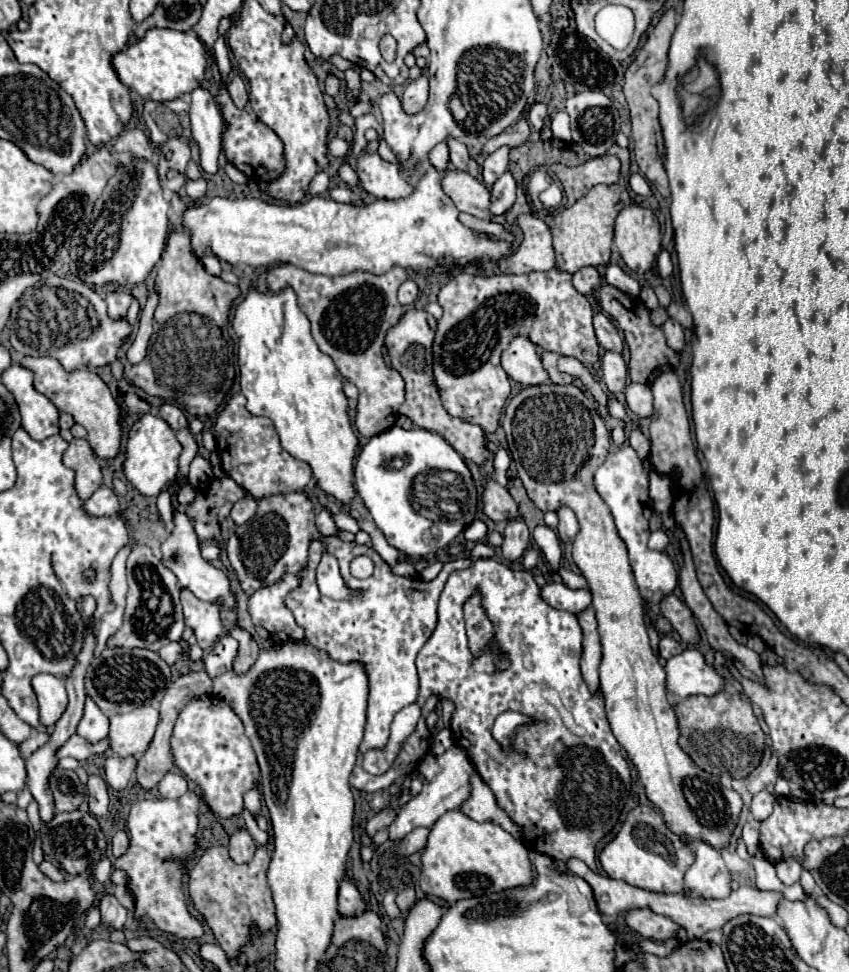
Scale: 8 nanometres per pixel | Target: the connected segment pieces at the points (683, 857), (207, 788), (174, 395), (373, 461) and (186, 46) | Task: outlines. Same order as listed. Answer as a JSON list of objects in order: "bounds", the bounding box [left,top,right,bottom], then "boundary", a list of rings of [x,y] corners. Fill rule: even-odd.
[{"bounds":[599,807,693,893],"boundary":[[[635,807],[629,811],[619,835],[599,853],[603,871],[611,879],[621,879],[653,893],[679,893],[683,889],[683,875],[693,859],[691,849],[665,827],[663,817],[651,807]]]},{"bounds":[171,695,259,819],"boundary":[[[215,695],[191,699],[179,713],[171,735],[171,759],[181,775],[193,781],[205,797],[209,809],[229,819],[243,813],[243,795],[259,783],[259,765],[251,741],[243,733],[237,713]]]},{"bounds":[127,231,239,417],"boundary":[[[177,231],[167,237],[155,289],[159,305],[155,309],[149,349],[145,359],[129,369],[127,379],[153,397],[183,405],[191,415],[209,417],[221,405],[235,379],[227,315],[231,301],[239,295],[239,287],[209,275],[189,247],[189,233]]]},{"bounds":[355,425,477,557],"boundary":[[[393,425],[389,431],[373,435],[355,459],[355,491],[389,545],[411,557],[429,557],[437,549],[445,549],[473,521],[477,509],[477,491],[461,455],[441,435],[419,427],[401,429]],[[395,457],[405,461],[401,469],[389,465]]]},{"bounds":[113,29,211,101],"boundary":[[[151,29],[141,41],[117,53],[113,65],[119,79],[127,87],[135,89],[143,99],[171,101],[185,93],[191,93],[203,83],[209,61],[211,59],[207,47],[201,43],[197,35],[181,33],[173,29]]]}]

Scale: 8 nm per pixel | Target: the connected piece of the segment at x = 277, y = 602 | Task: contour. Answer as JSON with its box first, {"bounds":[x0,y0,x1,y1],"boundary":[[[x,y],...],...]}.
{"bounds":[249,571,305,641],"boundary":[[[301,571],[283,575],[277,583],[257,589],[249,599],[249,615],[255,625],[255,631],[261,639],[267,641],[297,641],[305,633],[295,623],[293,613],[285,605],[287,593],[301,585]]]}

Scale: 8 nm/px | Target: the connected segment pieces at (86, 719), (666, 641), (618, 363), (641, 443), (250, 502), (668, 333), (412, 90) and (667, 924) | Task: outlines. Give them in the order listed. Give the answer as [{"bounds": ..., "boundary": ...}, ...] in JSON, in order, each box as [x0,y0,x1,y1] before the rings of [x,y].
[{"bounds":[77,697,109,743],"boundary":[[[87,697],[87,701],[85,701],[85,713],[83,713],[83,719],[79,721],[77,735],[81,735],[83,739],[87,739],[89,743],[99,743],[101,739],[107,737],[107,731],[109,731],[109,719]]]},{"bounds":[659,635,683,659],"boundary":[[[665,635],[665,637],[661,639],[661,645],[659,645],[659,653],[661,653],[661,657],[669,659],[669,657],[673,657],[673,655],[681,653],[681,651],[683,651],[683,645],[679,645],[673,637]]]},{"bounds":[601,351,627,395],"boundary":[[[605,351],[601,357],[601,369],[603,369],[603,381],[607,383],[609,393],[617,395],[627,385],[627,363],[621,353]]]},{"bounds":[629,429,649,459],"boundary":[[[633,429],[633,431],[629,433],[629,443],[631,443],[631,447],[639,453],[639,457],[641,457],[641,459],[649,455],[649,439],[647,439],[641,431]]]},{"bounds":[231,495,257,525],"boundary":[[[245,495],[241,501],[237,501],[231,509],[231,519],[235,521],[235,525],[243,525],[249,517],[253,517],[257,509],[257,501],[251,495]]]},{"bounds":[663,319,685,351],"boundary":[[[667,319],[665,323],[663,323],[663,333],[665,333],[665,337],[667,337],[667,345],[673,349],[673,351],[681,351],[683,349],[683,345],[685,345],[685,335],[683,335],[683,327],[677,323],[677,321],[673,321],[673,319]]]},{"bounds":[401,73,429,115],"boundary":[[[423,73],[417,81],[411,81],[401,97],[401,105],[403,105],[403,111],[409,113],[409,115],[415,115],[419,113],[425,103],[427,103],[427,97],[429,97],[429,79],[427,75]]]},{"bounds":[625,907,679,941],"boundary":[[[649,907],[627,911],[625,923],[633,931],[637,931],[639,935],[643,935],[647,939],[657,939],[657,941],[665,941],[669,937],[675,937],[677,929],[679,929],[679,925],[673,923],[669,917],[657,915],[653,911],[649,911]]]}]

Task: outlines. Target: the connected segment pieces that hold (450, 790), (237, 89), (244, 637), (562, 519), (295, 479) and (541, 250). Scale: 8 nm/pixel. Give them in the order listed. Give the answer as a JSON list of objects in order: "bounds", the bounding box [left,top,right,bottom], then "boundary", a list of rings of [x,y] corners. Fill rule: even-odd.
[{"bounds":[389,747,475,841],"boundary":[[[451,747],[449,751],[445,751],[441,757],[433,757],[433,755],[425,755],[417,767],[417,771],[423,777],[423,789],[417,797],[413,797],[411,801],[407,801],[399,813],[395,815],[393,823],[389,825],[389,839],[391,841],[401,841],[409,831],[413,831],[415,827],[427,827],[431,829],[433,823],[447,811],[457,809],[467,797],[469,797],[469,777],[475,771],[475,765],[471,763],[469,755],[461,749],[461,747]]]},{"bounds":[227,75,247,109],"boundary":[[[235,75],[235,77],[227,83],[227,89],[229,89],[231,97],[233,97],[233,103],[235,103],[239,109],[243,109],[243,107],[247,105],[247,89],[245,89],[243,79],[241,79],[239,75]]]},{"bounds":[229,627,259,673],"boundary":[[[235,627],[229,633],[239,641],[239,651],[237,651],[237,657],[233,661],[233,671],[235,673],[245,673],[255,663],[257,653],[259,653],[259,645],[251,637],[251,633],[241,629],[241,627]]]},{"bounds":[557,507,579,543],"boundary":[[[559,507],[557,509],[557,515],[559,515],[557,535],[559,535],[559,539],[563,543],[567,543],[567,541],[571,541],[577,535],[579,523],[577,523],[577,519],[575,519],[575,515],[573,515],[573,511],[569,507]]]},{"bounds":[213,393,313,499],"boundary":[[[241,393],[233,395],[229,403],[223,407],[223,411],[215,421],[213,431],[215,431],[217,453],[221,457],[223,471],[229,477],[233,477],[255,499],[303,491],[303,487],[309,483],[313,475],[309,463],[297,461],[281,447],[279,435],[269,419],[255,417],[245,409],[245,397]]]},{"bounds":[499,215,555,275],"boundary":[[[519,215],[517,225],[523,231],[521,245],[513,255],[499,261],[503,273],[523,275],[531,271],[549,271],[555,265],[555,251],[551,247],[549,227],[535,215]]]}]

